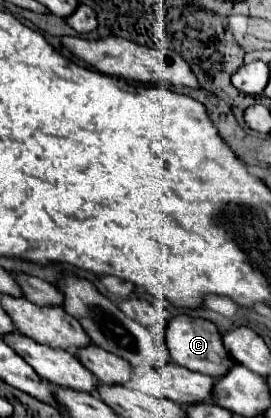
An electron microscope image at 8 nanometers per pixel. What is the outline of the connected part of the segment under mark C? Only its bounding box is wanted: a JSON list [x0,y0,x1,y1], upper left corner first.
[164,313,234,377]

